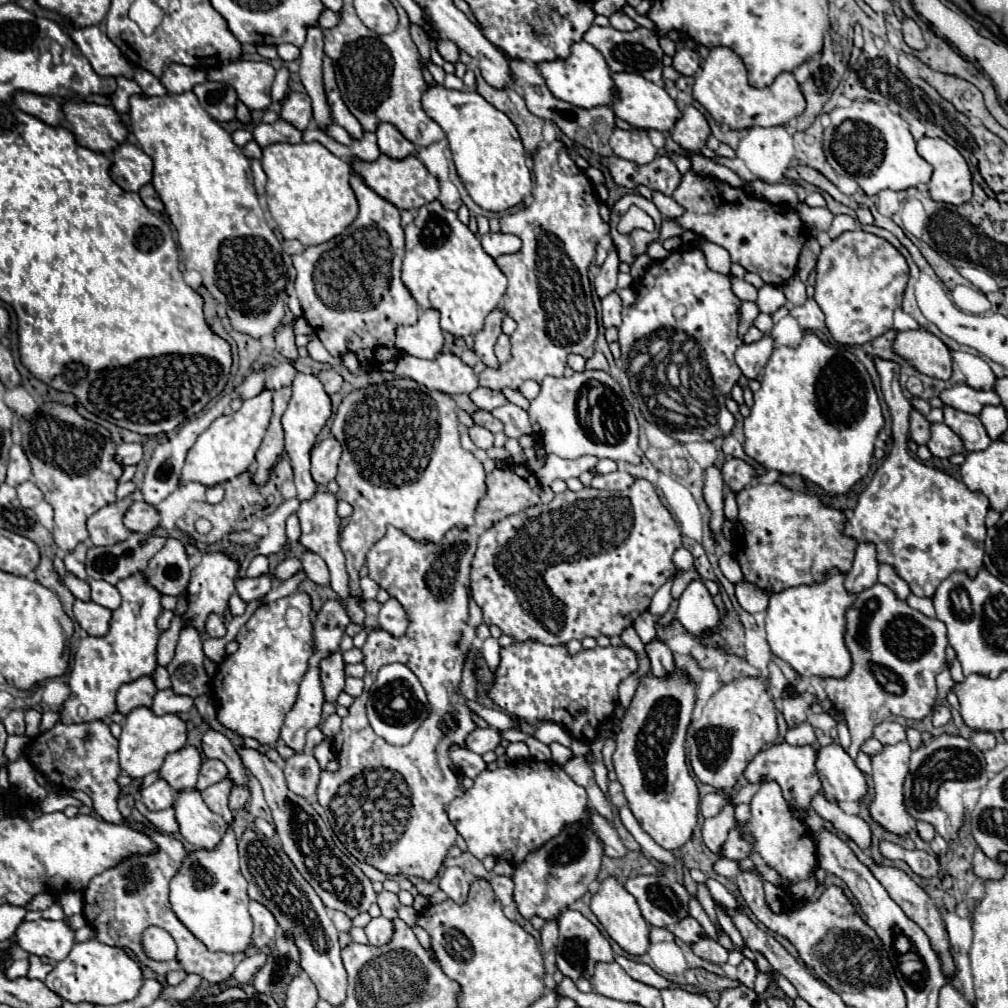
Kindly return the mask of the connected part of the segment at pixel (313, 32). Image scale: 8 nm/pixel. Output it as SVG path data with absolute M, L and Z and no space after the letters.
M319 25L307 27L307 37L301 47L299 57L299 77L301 83L311 97L313 103L313 115L317 125L331 123L329 105L325 103L325 89L323 89L323 77L321 77L321 57L323 57L323 29Z

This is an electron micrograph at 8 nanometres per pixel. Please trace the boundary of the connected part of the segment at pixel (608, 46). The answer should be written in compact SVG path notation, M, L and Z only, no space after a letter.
M591 25L585 35L583 41L587 41L589 45L593 45L597 51L601 51L601 55L605 57L607 65L611 71L627 71L627 73L637 73L657 85L663 85L663 51L659 47L659 37L653 31L647 31L645 27L637 27L635 31L623 33L617 31L613 27L599 27L599 25Z

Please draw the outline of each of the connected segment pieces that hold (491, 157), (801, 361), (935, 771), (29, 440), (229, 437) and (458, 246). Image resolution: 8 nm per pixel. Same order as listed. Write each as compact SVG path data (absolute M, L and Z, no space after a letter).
M443 85L425 91L423 111L445 131L457 173L467 193L481 209L505 211L531 195L533 181L525 165L525 149L505 113L497 111L475 91L449 91Z
M807 333L797 349L777 347L765 365L751 415L743 419L743 451L767 471L801 475L835 497L867 475L881 427L881 405L863 363Z
M939 735L933 737L929 745L921 745L911 755L911 767L903 783L905 809L917 819L933 825L935 833L945 841L957 839L957 833L963 825L965 807L963 807L963 791L965 789L981 789L989 781L985 771L983 753L961 735Z
M43 403L33 417L19 417L19 431L21 431L21 447L33 467L33 483L41 489L43 499L53 507L53 537L61 551L73 551L73 547L81 541L89 539L85 521L89 515L97 513L101 507L107 507L117 501L115 489L119 485L119 477L123 473L123 465L115 461L115 443L111 433L77 413L73 405L65 403Z
M263 389L251 399L243 399L243 405L239 411L227 413L217 417L195 441L195 445L187 453L187 461L183 467L183 483L197 481L207 487L223 483L227 479L233 479L235 475L247 471L253 461L255 453L263 441L263 435L269 427L273 415L273 391Z
M439 199L417 209L413 223L405 227L405 257L403 257L403 283L421 309L437 309L441 313L441 329L457 337L469 337L481 331L485 317L497 307L499 297L507 289L507 279L495 261L483 251L479 239L457 219L455 211L441 207Z

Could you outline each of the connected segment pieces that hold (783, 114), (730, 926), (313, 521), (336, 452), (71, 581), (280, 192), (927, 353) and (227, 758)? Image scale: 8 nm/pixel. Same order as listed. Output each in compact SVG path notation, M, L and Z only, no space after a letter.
M715 47L709 51L701 71L695 75L693 99L699 101L717 123L739 131L755 125L759 127L787 125L791 119L805 111L805 97L791 73L781 73L777 77L777 85L755 89L747 81L747 69L741 57L735 51L729 51L729 47Z
M715 901L715 911L717 911L717 921L719 921L721 929L731 937L731 941L733 941L735 949L737 949L737 951L741 951L741 949L743 949L743 945L745 945L745 941L743 941L743 937L741 937L739 929L735 927L735 923L733 923L731 915L727 915L725 907L723 907L719 901Z
M315 493L311 499L301 503L301 513L297 511L297 517L301 521L301 545L319 557L329 567L331 589L341 597L349 599L349 575L345 571L345 555L339 547L339 515L337 515L337 497L333 493Z
M329 437L315 445L311 451L311 475L315 483L327 485L331 479L335 479L337 463L341 459L341 443L335 437Z
M65 573L65 577L63 577L63 583L69 587L69 591L75 595L75 597L79 597L79 599L89 599L89 583L87 581L81 581L81 579L77 579L73 573Z
M321 143L269 145L263 149L261 163L267 173L269 211L285 239L297 239L305 247L319 245L341 235L355 221L359 207L349 185L351 167Z
M923 327L899 331L893 341L893 351L923 375L943 381L951 377L951 351Z
M207 729L203 733L203 753L205 757L215 757L219 761L223 761L229 769L229 779L233 779L233 783L245 783L247 785L247 777L241 769L241 757L237 755L237 751L233 751L233 743L223 735L217 733L213 729Z

